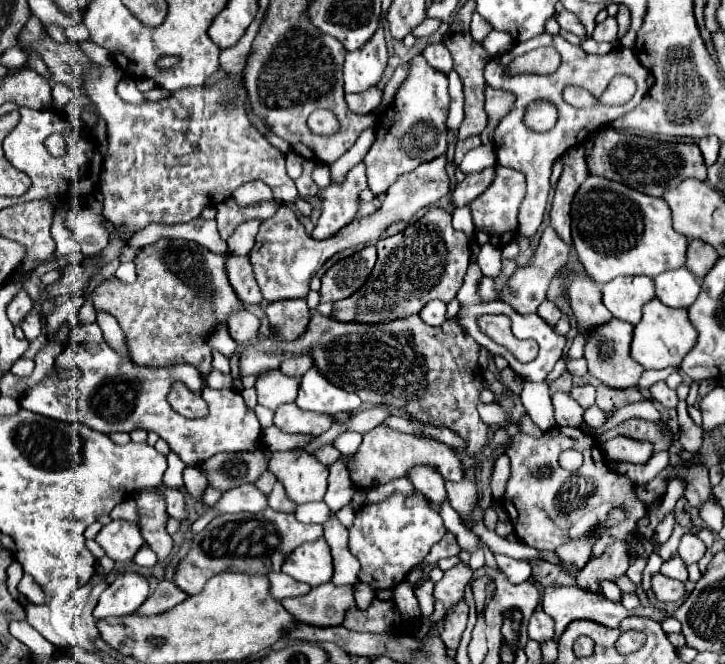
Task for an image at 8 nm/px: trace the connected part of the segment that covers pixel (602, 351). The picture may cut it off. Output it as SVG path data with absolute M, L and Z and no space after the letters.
M612 319L610 323L598 327L590 337L586 337L586 351L584 357L588 361L588 371L596 379L600 379L604 385L610 385L614 389L626 389L626 387L636 387L640 375L644 373L642 365L638 365L630 357L630 341L632 341L632 331L634 325L626 321Z

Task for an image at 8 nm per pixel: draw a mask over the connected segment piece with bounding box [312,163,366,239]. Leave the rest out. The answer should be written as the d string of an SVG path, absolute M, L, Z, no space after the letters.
M364 163L354 165L342 183L332 181L326 189L318 189L322 201L320 219L312 231L314 239L328 239L356 219L360 209L360 191L366 189L366 167Z

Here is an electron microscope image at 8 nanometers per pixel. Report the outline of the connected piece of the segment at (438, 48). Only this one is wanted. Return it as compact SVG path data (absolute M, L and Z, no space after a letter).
M430 43L424 51L422 51L422 57L438 71L442 73L450 73L452 69L452 55L450 51L442 45L442 43Z

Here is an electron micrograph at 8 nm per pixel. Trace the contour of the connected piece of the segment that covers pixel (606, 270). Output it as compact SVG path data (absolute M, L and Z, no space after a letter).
M590 175L584 185L578 189L574 201L572 201L572 239L576 253L580 261L586 267L586 273L596 283L612 281L620 275L646 275L656 277L658 273L680 269L686 263L686 247L688 239L682 233L676 233L672 229L672 213L664 199L650 197L644 193L638 193L634 189L628 189L622 183Z

